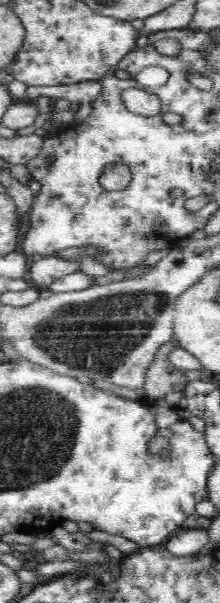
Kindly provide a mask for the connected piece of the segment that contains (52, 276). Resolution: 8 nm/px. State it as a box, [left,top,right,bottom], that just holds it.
[28,255,79,290]

